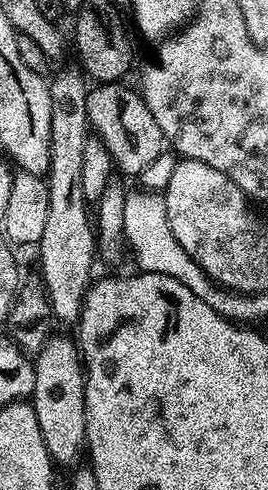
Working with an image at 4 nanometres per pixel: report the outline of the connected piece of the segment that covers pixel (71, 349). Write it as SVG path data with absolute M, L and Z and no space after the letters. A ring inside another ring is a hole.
M58 333L52 334L47 343L41 349L41 353L34 358L35 388L29 396L30 402L37 415L38 424L41 426L42 436L45 437L46 449L51 455L52 462L58 466L76 464L81 449L86 446L87 414L85 413L85 364L79 349L79 344L74 338L66 339Z

